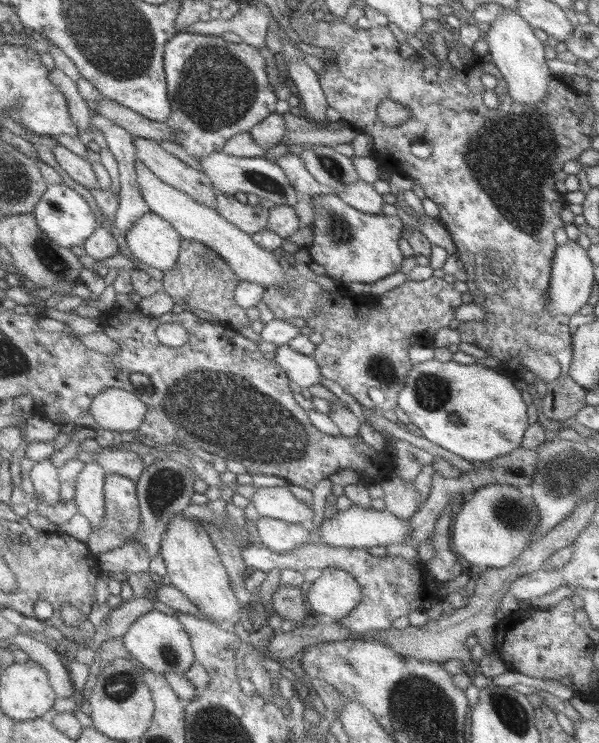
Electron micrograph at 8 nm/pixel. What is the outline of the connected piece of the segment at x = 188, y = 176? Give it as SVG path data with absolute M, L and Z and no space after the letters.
M142 137L135 138L135 145L138 158L162 180L218 210L218 195L210 175L192 168L184 160L165 150L161 142Z

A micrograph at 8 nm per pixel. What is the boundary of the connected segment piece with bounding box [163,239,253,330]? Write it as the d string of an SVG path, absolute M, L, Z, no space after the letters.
M185 239L179 260L172 270L165 272L163 280L163 290L178 306L192 306L194 310L208 312L232 329L251 327L253 320L248 316L248 310L240 306L235 297L243 278L219 252L200 241Z

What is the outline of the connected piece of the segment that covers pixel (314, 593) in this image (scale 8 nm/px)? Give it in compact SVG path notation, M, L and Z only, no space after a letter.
M331 567L322 571L309 590L310 608L339 621L363 602L363 586L344 569Z

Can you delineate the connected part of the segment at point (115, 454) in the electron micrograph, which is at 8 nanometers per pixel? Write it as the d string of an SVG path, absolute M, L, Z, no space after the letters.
M102 448L96 452L94 462L103 465L108 474L120 474L131 477L136 483L144 477L147 467L139 454L130 450L112 450L112 448Z

